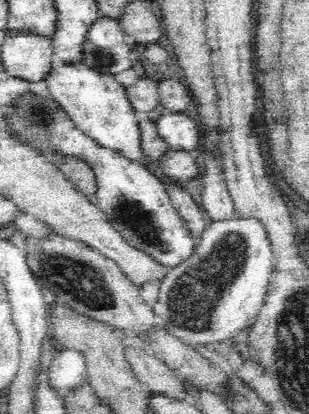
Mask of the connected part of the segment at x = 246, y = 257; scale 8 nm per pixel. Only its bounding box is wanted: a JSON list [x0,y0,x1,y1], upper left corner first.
[151,213,275,347]

